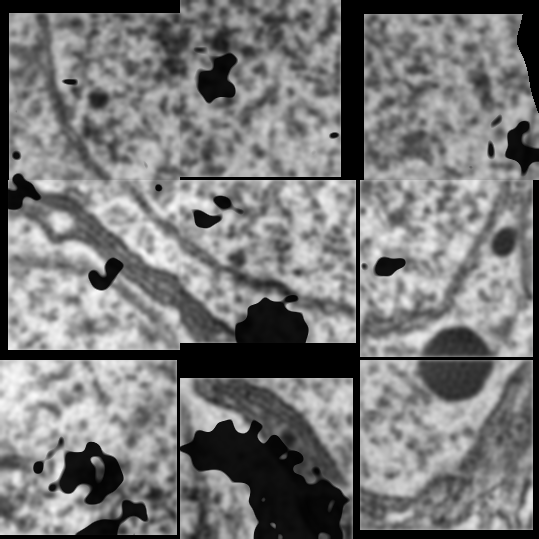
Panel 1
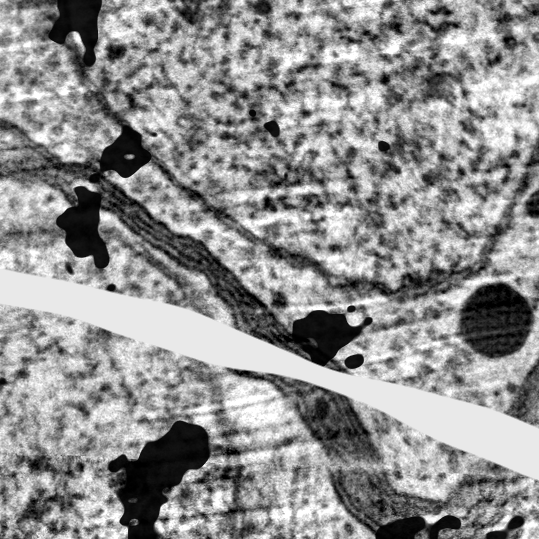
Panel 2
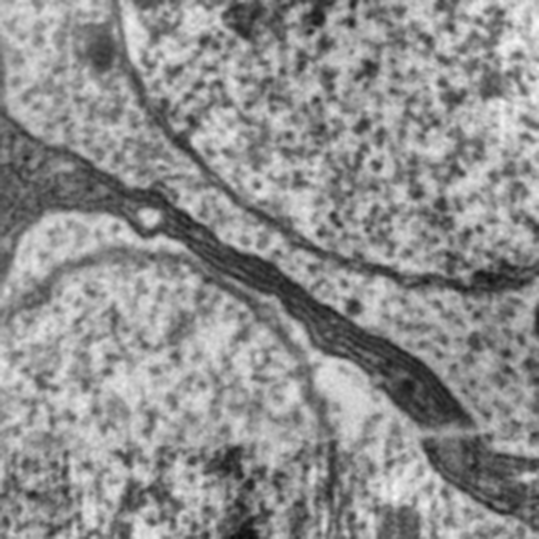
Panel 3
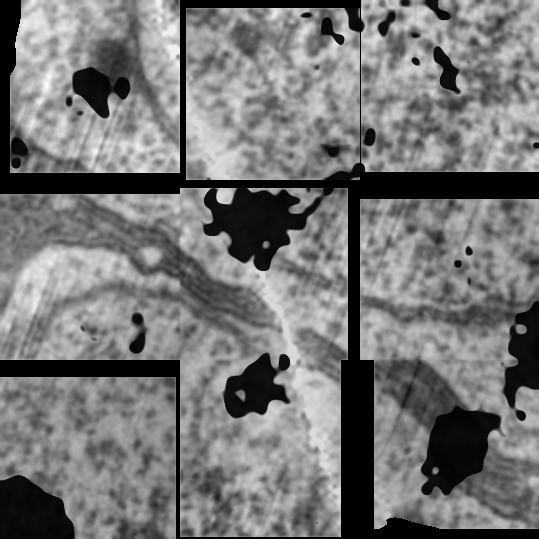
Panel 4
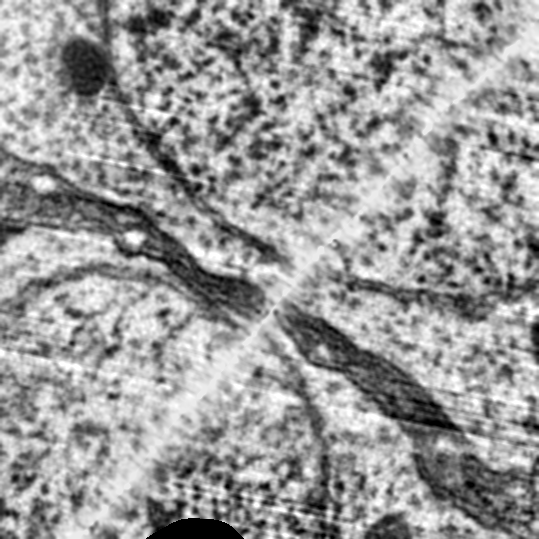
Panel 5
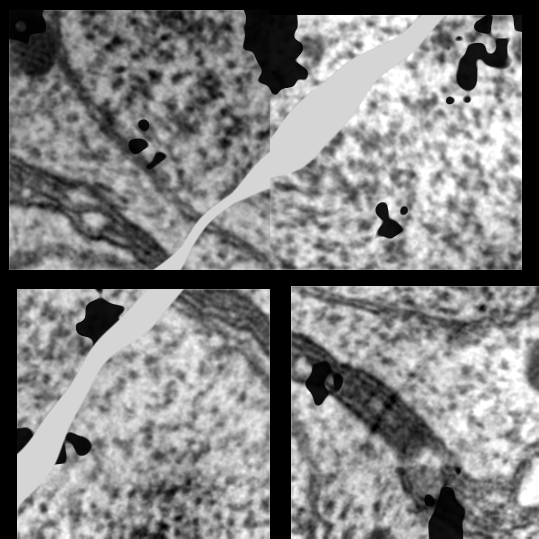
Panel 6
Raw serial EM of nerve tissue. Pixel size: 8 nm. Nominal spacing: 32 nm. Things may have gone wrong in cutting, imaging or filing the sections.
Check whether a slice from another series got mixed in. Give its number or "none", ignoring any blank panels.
none

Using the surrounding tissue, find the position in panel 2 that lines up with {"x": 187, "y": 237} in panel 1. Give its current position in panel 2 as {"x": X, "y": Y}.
{"x": 222, "y": 210}

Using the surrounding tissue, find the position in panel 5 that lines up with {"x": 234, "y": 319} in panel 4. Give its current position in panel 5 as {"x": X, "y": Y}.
{"x": 228, "y": 311}

